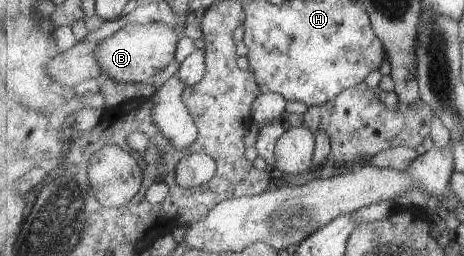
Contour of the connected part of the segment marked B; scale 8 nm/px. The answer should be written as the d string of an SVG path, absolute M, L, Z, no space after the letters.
M162 22L130 24L99 44L97 60L104 77L120 83L150 83L168 64L175 62L181 38L180 29Z

